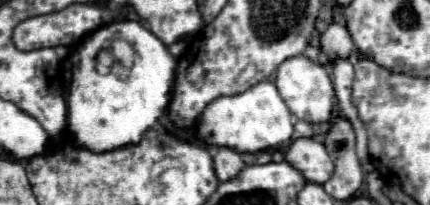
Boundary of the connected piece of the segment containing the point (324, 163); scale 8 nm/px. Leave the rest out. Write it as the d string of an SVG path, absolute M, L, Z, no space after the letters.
M296 139L288 147L284 159L304 175L310 183L326 183L330 179L330 173L334 171L334 163L330 161L326 149L322 143L314 139Z

